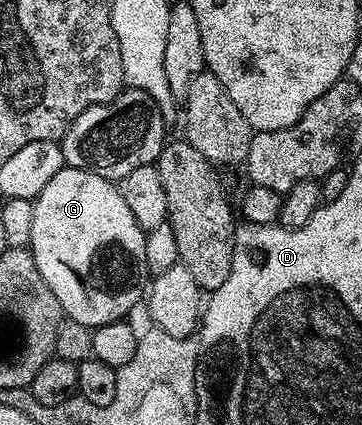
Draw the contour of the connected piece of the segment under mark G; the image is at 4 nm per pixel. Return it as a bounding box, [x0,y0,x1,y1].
[28,165,146,328]

